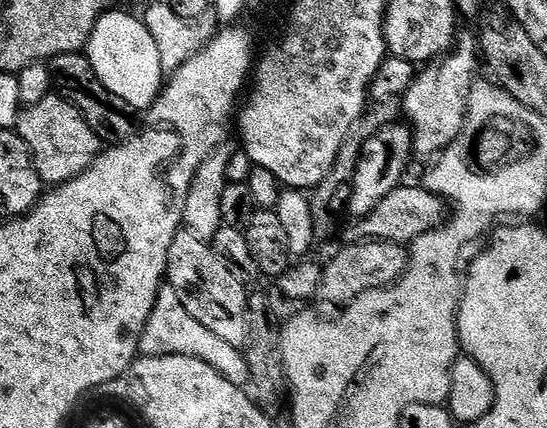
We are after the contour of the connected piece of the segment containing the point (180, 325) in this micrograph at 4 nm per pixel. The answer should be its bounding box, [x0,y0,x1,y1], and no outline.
[139,285,252,389]

